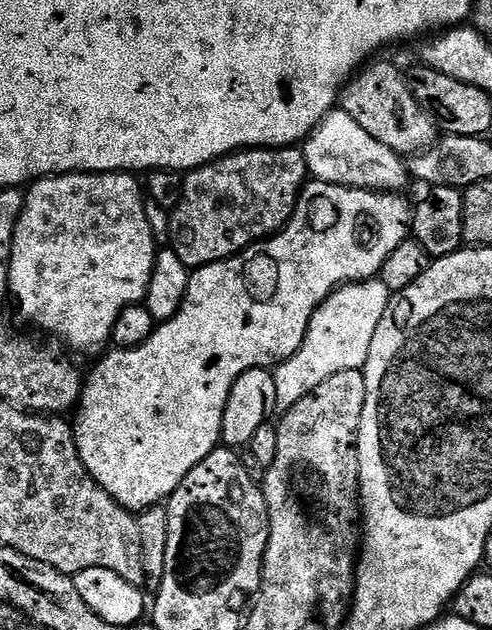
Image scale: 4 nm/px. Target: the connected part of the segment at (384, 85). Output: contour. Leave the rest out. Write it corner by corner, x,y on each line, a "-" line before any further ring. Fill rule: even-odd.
377,58
365,64
344,85
339,104
353,122
377,142
405,158
424,153
436,142
439,130
435,120
421,107
413,95
408,79
391,62

